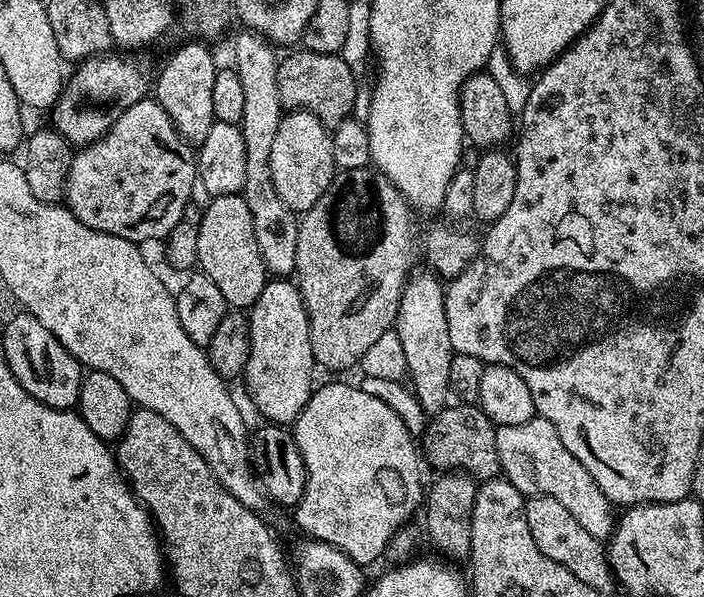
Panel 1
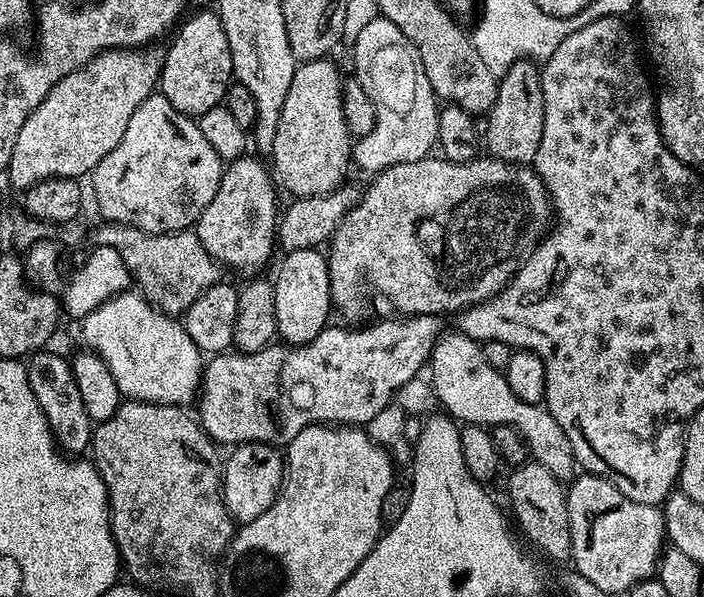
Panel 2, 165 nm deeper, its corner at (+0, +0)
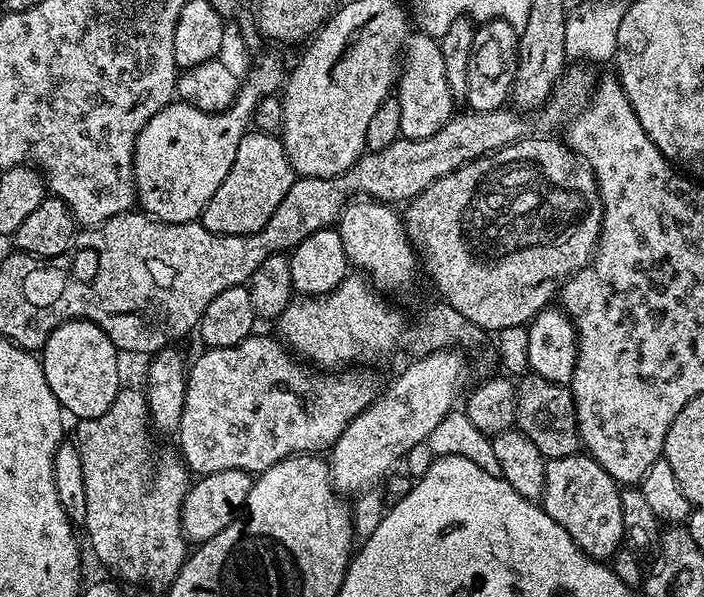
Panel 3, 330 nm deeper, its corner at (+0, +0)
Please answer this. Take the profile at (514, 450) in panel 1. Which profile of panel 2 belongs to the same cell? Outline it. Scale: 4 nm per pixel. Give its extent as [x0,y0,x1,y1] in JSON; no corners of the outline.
[430,330,578,482]

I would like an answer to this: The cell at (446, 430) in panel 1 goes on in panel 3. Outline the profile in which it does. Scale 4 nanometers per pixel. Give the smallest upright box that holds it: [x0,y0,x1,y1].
[515,371,581,461]

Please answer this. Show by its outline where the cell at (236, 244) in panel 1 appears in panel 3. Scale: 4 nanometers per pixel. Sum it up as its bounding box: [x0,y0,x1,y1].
[202,130,293,236]

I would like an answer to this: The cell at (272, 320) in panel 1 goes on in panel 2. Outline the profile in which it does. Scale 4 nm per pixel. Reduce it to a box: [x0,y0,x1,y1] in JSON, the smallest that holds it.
[274,248,334,346]

